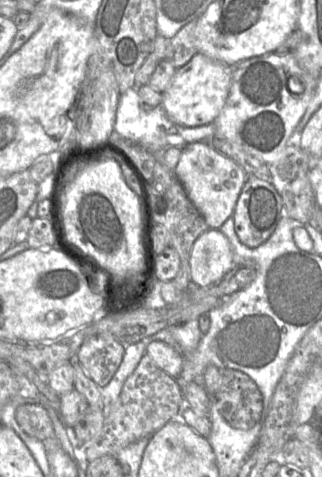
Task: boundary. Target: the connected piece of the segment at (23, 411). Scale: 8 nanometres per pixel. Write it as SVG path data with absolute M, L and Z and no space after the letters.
M40 403L20 404L16 412L16 420L26 434L40 441L54 436L51 418Z

